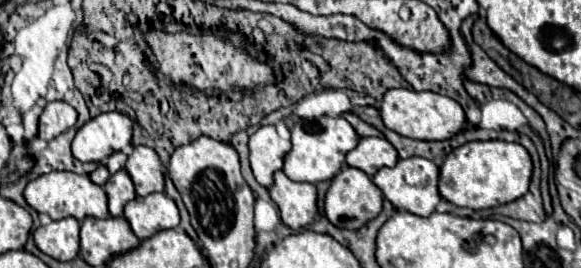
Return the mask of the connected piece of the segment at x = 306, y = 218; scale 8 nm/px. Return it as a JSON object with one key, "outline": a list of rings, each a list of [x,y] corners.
{"outline":[[[277,170],[273,178],[275,178],[275,182],[269,188],[269,196],[279,206],[283,224],[287,224],[291,230],[301,230],[301,228],[309,226],[313,222],[315,212],[317,212],[317,190],[315,190],[315,186],[309,182],[293,182],[281,170]]]}

